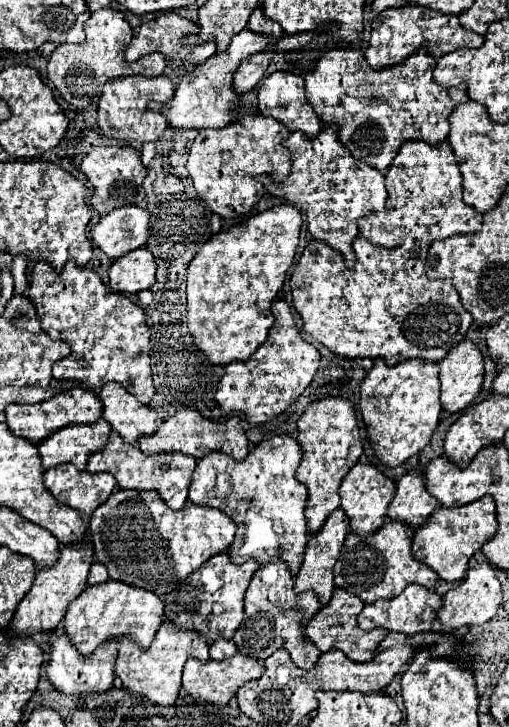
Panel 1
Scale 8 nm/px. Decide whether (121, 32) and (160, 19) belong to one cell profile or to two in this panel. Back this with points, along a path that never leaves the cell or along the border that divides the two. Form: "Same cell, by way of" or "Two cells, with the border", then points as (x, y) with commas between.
Two cells, with the border (135, 30), (133, 39), (128, 43), (127, 47), (124, 47), (124, 55), (128, 61), (135, 61), (153, 52), (160, 52), (167, 59)

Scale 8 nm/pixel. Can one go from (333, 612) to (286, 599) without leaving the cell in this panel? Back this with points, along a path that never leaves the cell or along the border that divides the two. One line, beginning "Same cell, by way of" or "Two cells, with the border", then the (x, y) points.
Two cells, with the border (322, 605), (322, 608), (311, 618), (306, 629), (307, 636), (311, 639), (311, 642), (322, 653)

